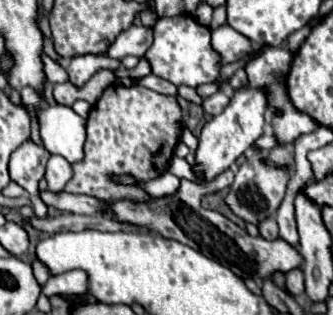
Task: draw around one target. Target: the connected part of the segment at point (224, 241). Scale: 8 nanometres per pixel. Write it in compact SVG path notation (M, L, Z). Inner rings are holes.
M181 180L181 186L175 196L171 198L153 198L153 204L133 204L129 200L115 200L109 208L109 214L121 222L139 224L145 228L153 228L153 232L161 234L163 238L177 240L185 246L191 246L193 250L217 260L219 264L227 266L233 274L237 274L241 280L255 280L257 284L265 280L273 280L273 274L289 270L303 268L303 256L283 238L277 240L265 240L261 236L251 236L225 216L213 210L201 208L199 200L207 188L189 180Z

